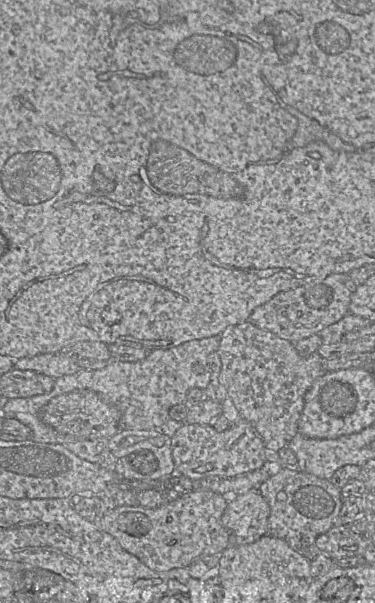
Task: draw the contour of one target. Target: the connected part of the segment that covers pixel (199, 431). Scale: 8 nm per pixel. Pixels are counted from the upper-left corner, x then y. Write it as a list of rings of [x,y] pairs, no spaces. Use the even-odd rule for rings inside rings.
[[[234,421],[227,430],[214,430],[210,425],[183,423],[167,435],[171,470],[193,480],[211,480],[241,473],[255,473],[265,463],[268,452],[253,431]]]

